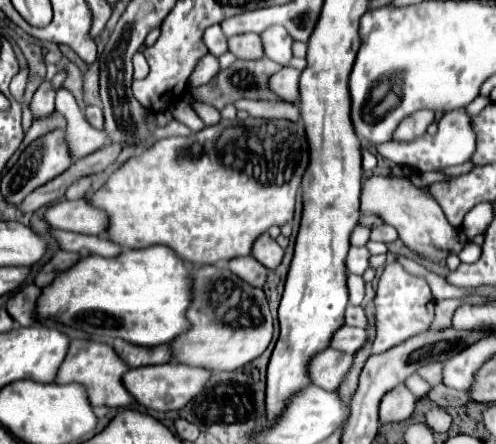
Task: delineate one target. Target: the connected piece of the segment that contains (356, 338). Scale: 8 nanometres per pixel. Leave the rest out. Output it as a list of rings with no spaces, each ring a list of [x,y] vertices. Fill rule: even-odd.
[[[344,325],[342,329],[336,331],[336,337],[332,341],[332,347],[344,353],[358,353],[360,349],[364,349],[368,343],[368,331],[366,329],[358,329],[358,327],[348,327]]]

